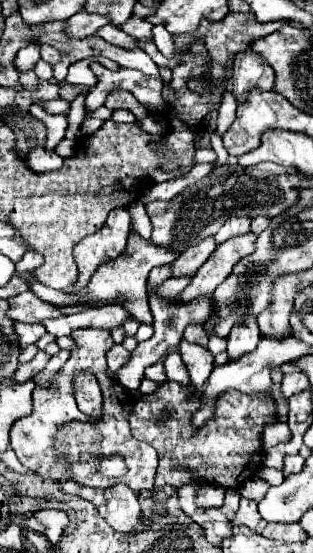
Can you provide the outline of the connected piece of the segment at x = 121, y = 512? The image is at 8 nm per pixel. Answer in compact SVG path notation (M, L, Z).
M115 484L105 490L105 506L99 514L121 534L141 534L149 528L149 520L141 516L137 494L127 484Z

